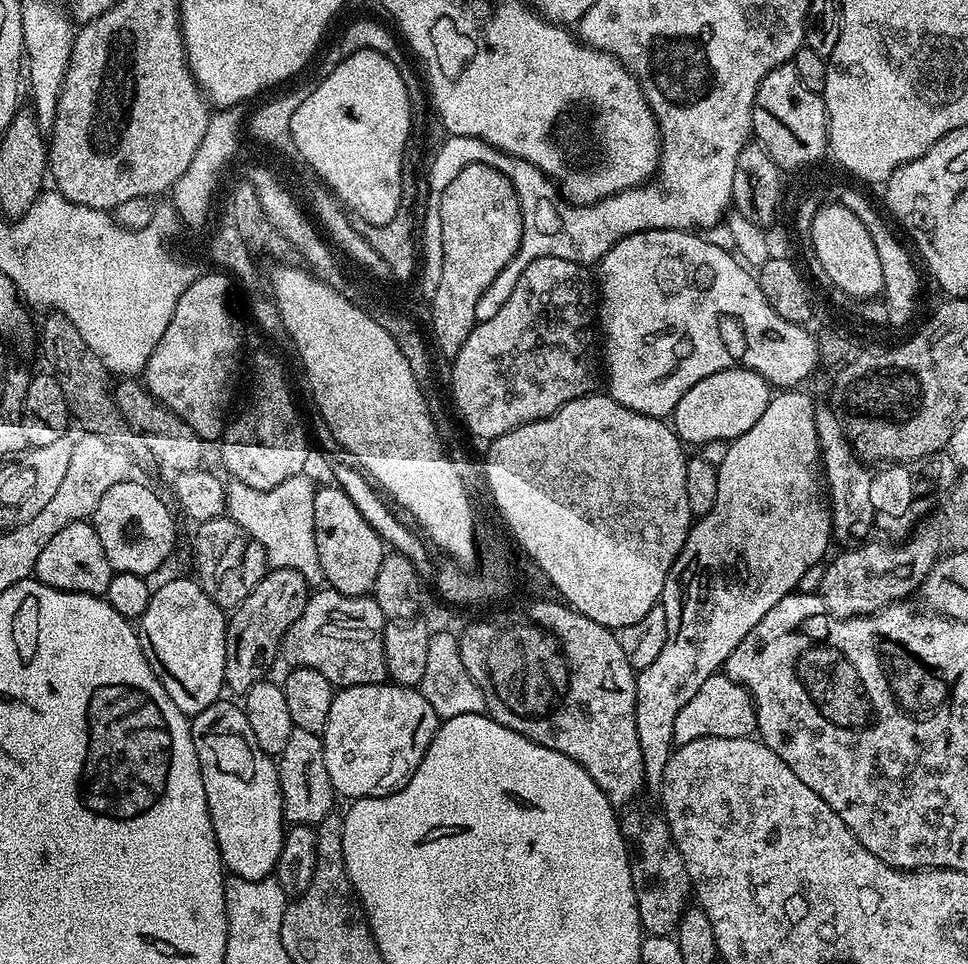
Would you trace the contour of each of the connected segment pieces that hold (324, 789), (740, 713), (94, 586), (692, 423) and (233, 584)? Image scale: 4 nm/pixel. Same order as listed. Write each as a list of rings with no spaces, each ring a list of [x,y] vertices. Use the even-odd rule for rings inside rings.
[[[293,727],[286,750],[278,757],[280,769],[280,798],[284,806],[284,818],[289,825],[311,824],[319,826],[333,813],[334,793],[330,774],[326,774],[324,741],[310,730]]]
[[[717,674],[702,682],[698,694],[678,710],[678,718],[674,718],[674,741],[677,745],[694,742],[698,738],[713,736],[714,738],[751,737],[756,732],[756,704],[750,693],[730,677]]]
[[[88,520],[70,522],[61,532],[50,538],[46,550],[38,554],[34,573],[35,579],[42,581],[46,588],[57,588],[63,592],[81,592],[91,596],[103,597],[108,591],[114,570],[102,550],[102,542],[96,533],[96,527]]]
[[[737,366],[710,374],[682,394],[674,413],[674,431],[688,446],[703,446],[715,440],[731,442],[746,434],[746,430],[750,430],[750,426],[762,418],[762,410],[766,410],[773,395],[768,381],[749,368]]]
[[[227,515],[214,518],[210,522],[199,525],[196,532],[196,573],[195,579],[204,587],[204,593],[213,600],[216,605],[225,610],[237,608],[240,603],[262,582],[262,578],[270,570],[270,565],[264,547],[254,539],[238,522],[234,522]]]

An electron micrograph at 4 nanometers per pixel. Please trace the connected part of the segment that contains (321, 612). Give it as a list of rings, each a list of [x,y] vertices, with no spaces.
[[[324,586],[319,590],[313,591],[309,595],[306,602],[306,610],[302,610],[300,617],[290,626],[290,630],[286,630],[284,642],[282,645],[282,656],[289,660],[289,665],[297,668],[309,668],[310,670],[318,670],[318,674],[323,674],[328,681],[337,689],[353,688],[359,684],[383,684],[388,680],[388,671],[386,670],[386,658],[384,657],[384,626],[386,617],[382,614],[382,610],[378,606],[378,602],[371,595],[367,596],[347,596],[341,592],[336,592],[332,588]]]

